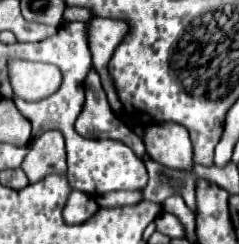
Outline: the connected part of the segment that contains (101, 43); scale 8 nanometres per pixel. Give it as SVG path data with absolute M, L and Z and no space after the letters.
M92 18L88 22L88 26L90 26L88 42L90 42L90 48L92 48L94 68L96 68L96 72L102 78L102 86L106 90L106 96L108 96L108 102L110 102L112 110L114 112L120 112L122 110L122 104L118 100L118 94L116 94L116 88L114 88L112 76L108 72L108 62L110 62L110 56L112 56L114 48L128 34L130 26L128 26L128 22L114 20L114 18Z

